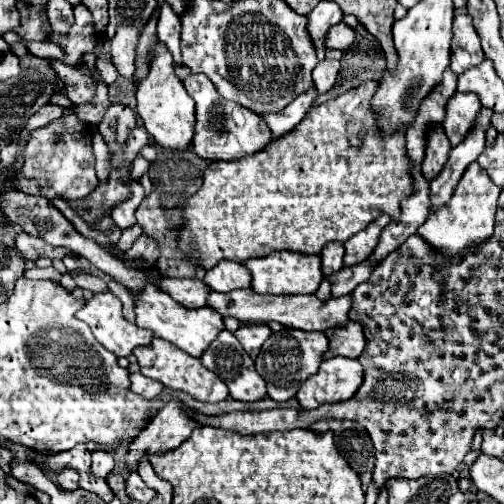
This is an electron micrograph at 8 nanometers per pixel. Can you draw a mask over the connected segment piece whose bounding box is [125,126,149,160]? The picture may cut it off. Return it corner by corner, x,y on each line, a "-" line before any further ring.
141,126
135,128
135,132
129,136
129,142
127,142
127,150
125,150
127,158
133,160
133,158
137,156
137,152
139,152
147,142
149,142
149,134
147,134
147,130
141,128

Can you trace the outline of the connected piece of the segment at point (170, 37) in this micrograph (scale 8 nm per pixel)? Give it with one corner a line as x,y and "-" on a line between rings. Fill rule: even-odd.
167,2
159,4
159,18
157,18
157,36
163,40
175,60
175,64
181,62
181,52
179,52
179,34
181,34
181,24
179,16
175,16
173,8

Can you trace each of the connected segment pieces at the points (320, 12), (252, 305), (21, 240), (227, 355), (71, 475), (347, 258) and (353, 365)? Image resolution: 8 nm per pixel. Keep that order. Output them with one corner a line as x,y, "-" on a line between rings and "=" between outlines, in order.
319,2
313,12
307,14
309,18
309,32
311,32
311,38
315,40
315,48
317,48
317,56
319,60
325,58
325,36
327,36
327,30
337,24
341,18
343,18
343,12
337,4
331,4
331,2
=
243,288
235,292
211,292
209,306
215,308
223,316
233,316
239,322
279,322
287,328
301,328
301,330
329,330
349,322
349,308
351,308
351,294
345,296
331,296
327,302
319,302
315,294
305,296
271,296
271,294
257,294
253,288
=
25,232
17,234
15,246
17,246
17,250
21,252
21,256
27,258
27,260
37,260
37,258
41,258
41,256
47,256
47,258
63,258
65,254
73,254
73,252
69,252
69,250
65,250
65,248
49,246
45,240
31,238
31,236
27,236
=
223,328
209,344
201,356
201,362
227,384
229,394
235,400
253,402
267,394
265,380
257,374
255,362
227,328
=
63,468
59,474
57,474
57,484
61,488
67,488
67,490
75,490
79,486
79,472
75,472
73,468
=
379,216
377,220
373,220
365,230
357,232
355,236
351,236
351,240
345,242
345,256
343,256
343,264
345,266
353,266
359,264
363,260
367,260
379,240
381,230
391,222
389,216
=
335,356
323,360
319,372
309,376
297,392
301,408
313,410
321,404
349,400
363,382
363,366
359,360

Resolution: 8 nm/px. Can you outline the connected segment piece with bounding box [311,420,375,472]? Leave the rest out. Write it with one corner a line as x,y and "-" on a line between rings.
319,420
311,426
311,430
315,432
325,432
325,430
331,430
335,434
335,446
339,448
339,452
345,456
345,460
351,464
351,468
355,472
371,472
373,466
375,466
375,452
373,452
373,444
371,444
371,438
369,434
353,420

